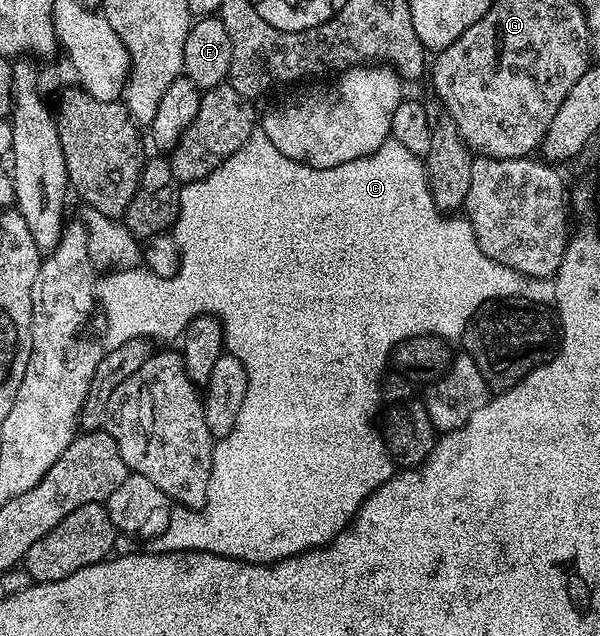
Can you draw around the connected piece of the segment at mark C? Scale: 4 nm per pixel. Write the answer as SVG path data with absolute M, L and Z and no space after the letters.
M261 132L249 138L244 144L244 148L240 148L240 152L236 152L232 156L228 156L228 160L224 160L222 166L217 166L211 174L204 176L204 180L196 180L195 182L185 183L178 191L178 219L173 224L172 233L176 244L180 248L180 268L170 278L164 276L156 276L151 270L145 268L135 268L132 270L116 270L106 272L95 281L94 296L100 310L106 313L106 331L103 332L100 342L106 350L115 350L120 348L122 344L128 344L135 340L153 340L158 344L170 344L170 341L181 339L182 333L188 328L188 324L192 320L196 320L201 314L213 314L219 322L222 323L222 331L224 332L224 340L226 341L225 349L229 353L234 354L237 360L240 360L247 370L247 394L244 396L244 402L240 404L239 415L236 416L234 427L228 436L217 439L214 443L214 455L212 456L212 476L208 480L208 496L206 503L201 510L190 510L187 506L178 506L171 509L170 519L164 528L164 532L153 539L152 546L155 551L172 554L183 550L199 550L200 552L208 552L209 554L219 554L225 558L235 558L241 562L260 562L269 564L271 562L279 562L285 558L294 558L298 554L303 554L309 550L317 550L320 546L327 546L341 530L346 529L354 520L354 515L361 509L366 497L372 492L376 492L376 488L380 488L390 479L396 472L396 463L390 456L390 449L386 447L386 439L382 437L379 427L376 425L376 419L379 417L378 405L383 405L382 387L384 385L384 375L388 370L388 363L391 361L394 348L409 338L419 338L420 336L436 336L437 338L445 338L447 340L461 339L462 334L466 331L466 325L469 324L471 316L478 311L487 302L495 300L517 300L523 298L529 302L541 302L543 304L553 303L556 296L556 284L554 278L530 278L526 274L516 272L512 268L508 268L504 264L500 264L496 260L489 258L480 248L480 244L474 235L474 229L471 228L469 221L462 216L451 216L449 213L438 209L438 205L432 198L430 185L426 179L426 168L423 159L419 155L408 152L408 148L404 148L404 144L400 144L395 138L387 138L384 144L380 144L380 148L376 148L376 152L372 152L368 156L360 156L360 160L348 160L348 164L340 164L336 168L312 168L300 164L296 160L288 160L288 156L284 156L284 152L280 152L280 148L276 148L276 144L272 144L272 140L268 140L268 136Z

